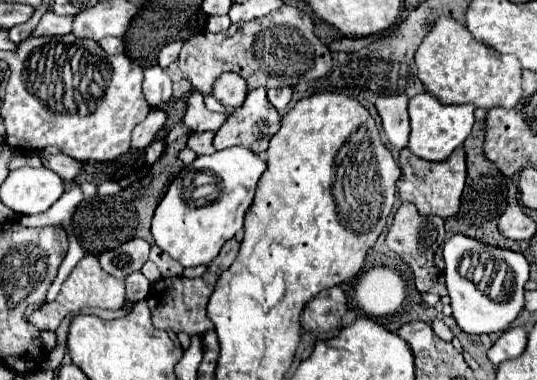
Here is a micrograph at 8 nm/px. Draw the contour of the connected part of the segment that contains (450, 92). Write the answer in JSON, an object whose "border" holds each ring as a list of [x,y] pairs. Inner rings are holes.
{"border":[[[441,16],[433,24],[431,32],[423,38],[419,50],[415,52],[415,64],[417,64],[417,76],[423,82],[425,90],[435,96],[441,104],[473,104],[481,106],[485,110],[501,106],[501,108],[513,108],[521,98],[521,64],[511,54],[499,54],[487,44],[475,40],[471,32],[461,26],[455,18]]]}

